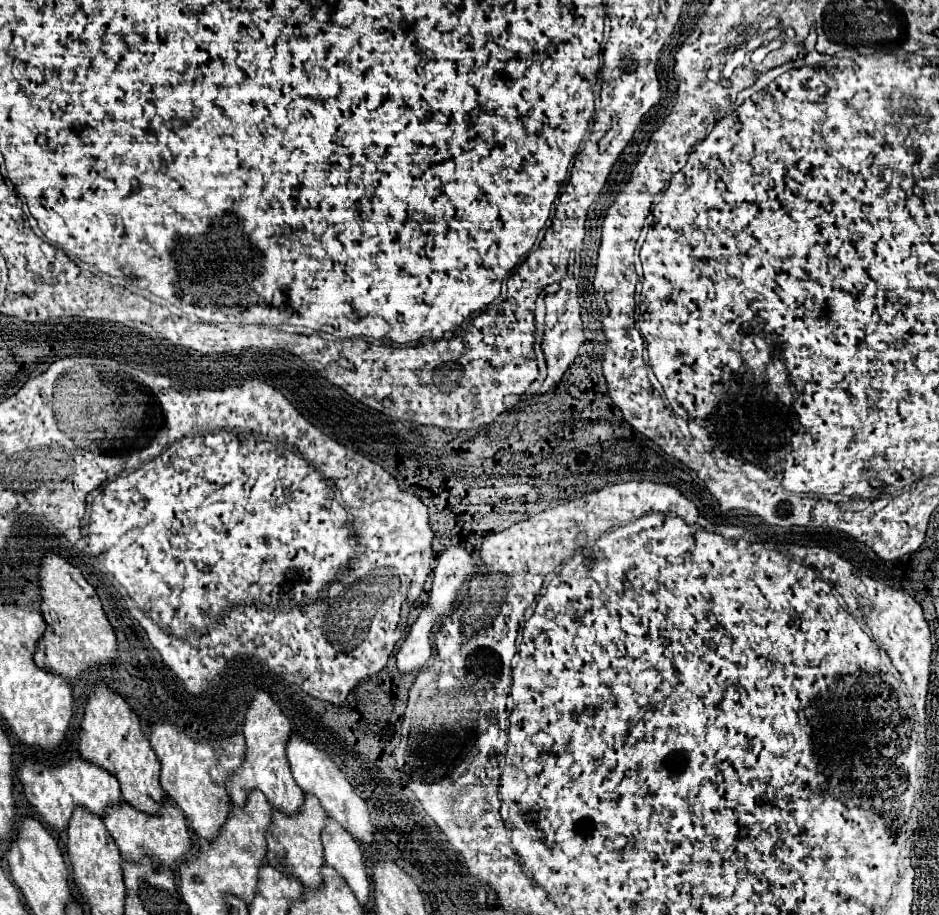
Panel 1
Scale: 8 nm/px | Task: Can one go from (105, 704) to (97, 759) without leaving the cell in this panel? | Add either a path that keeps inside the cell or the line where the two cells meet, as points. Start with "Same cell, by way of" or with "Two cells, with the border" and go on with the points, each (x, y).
Same cell, by way of (101, 715), (99, 757)

